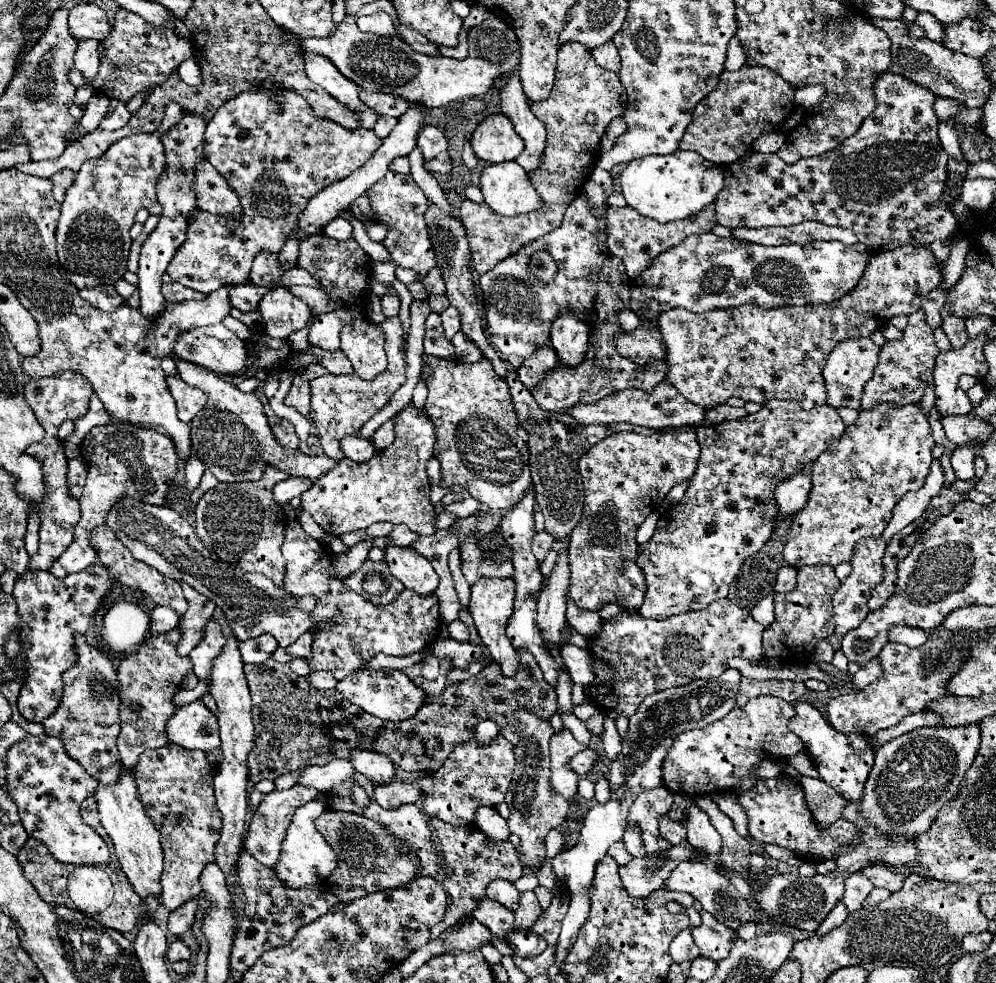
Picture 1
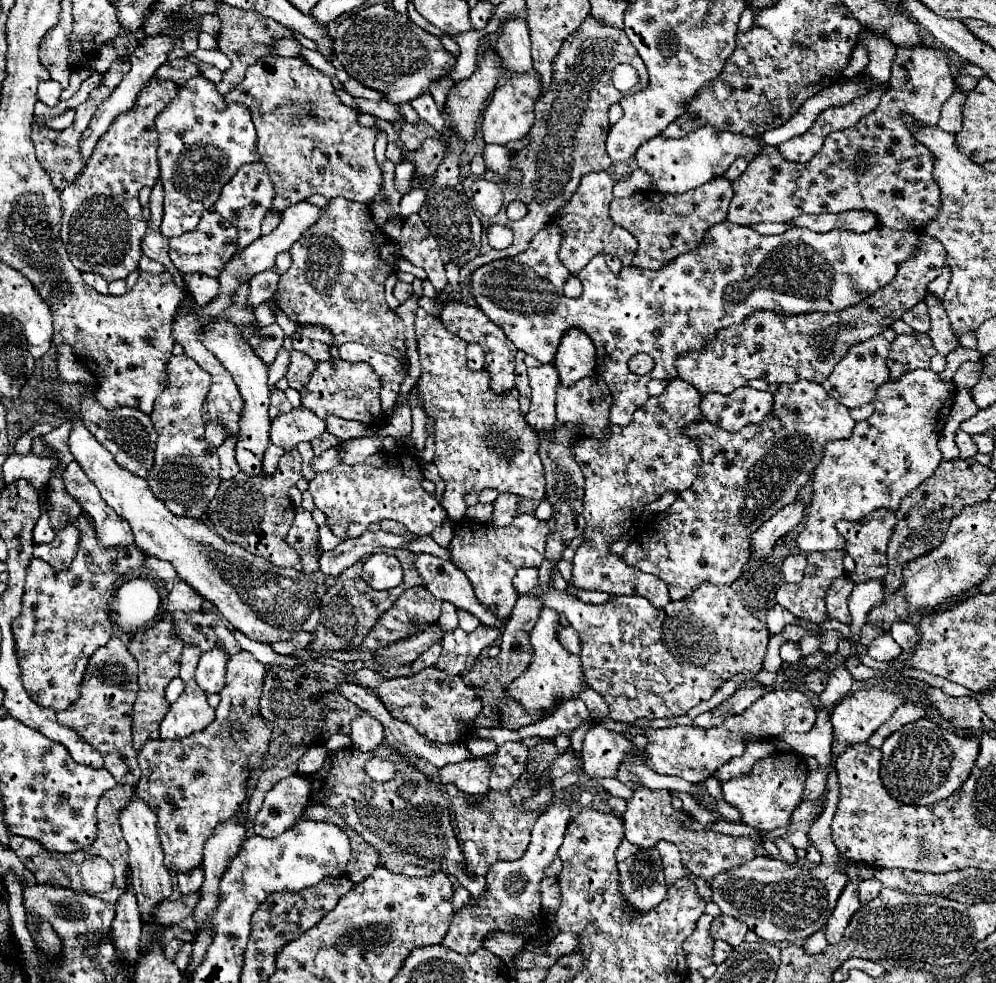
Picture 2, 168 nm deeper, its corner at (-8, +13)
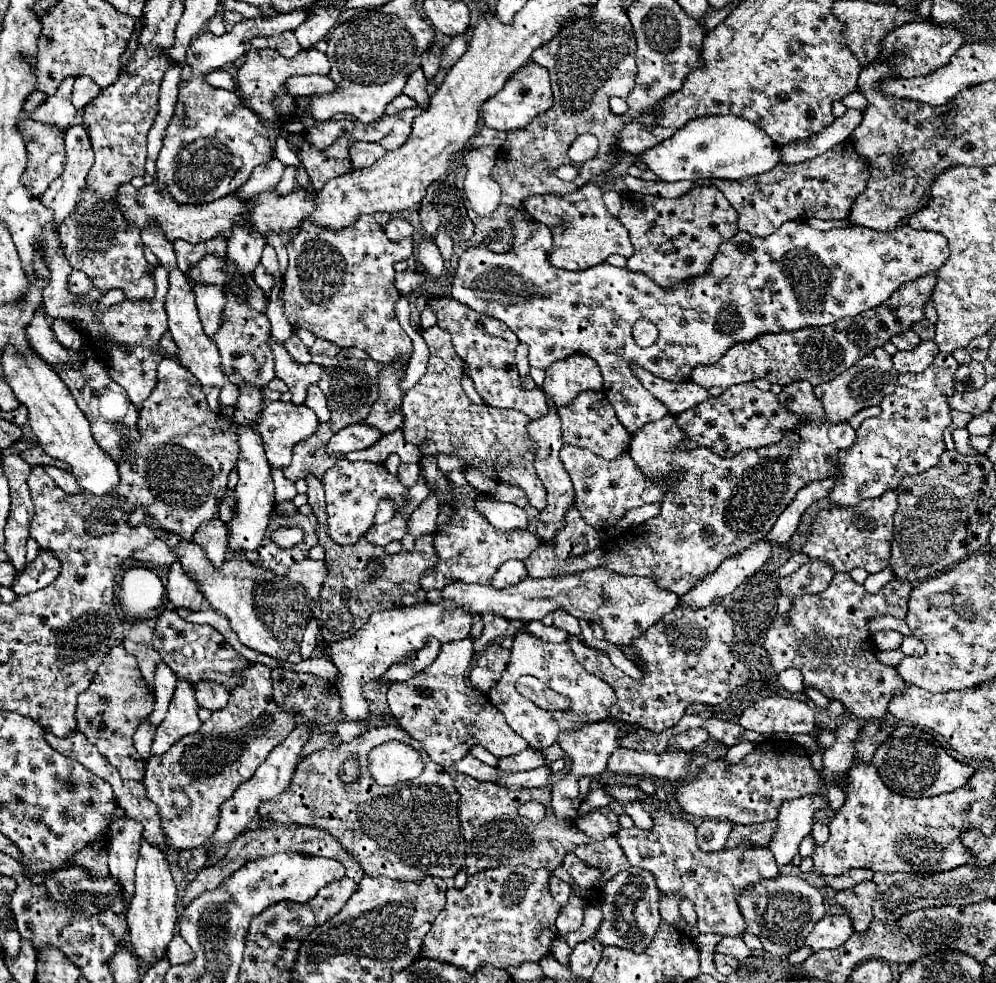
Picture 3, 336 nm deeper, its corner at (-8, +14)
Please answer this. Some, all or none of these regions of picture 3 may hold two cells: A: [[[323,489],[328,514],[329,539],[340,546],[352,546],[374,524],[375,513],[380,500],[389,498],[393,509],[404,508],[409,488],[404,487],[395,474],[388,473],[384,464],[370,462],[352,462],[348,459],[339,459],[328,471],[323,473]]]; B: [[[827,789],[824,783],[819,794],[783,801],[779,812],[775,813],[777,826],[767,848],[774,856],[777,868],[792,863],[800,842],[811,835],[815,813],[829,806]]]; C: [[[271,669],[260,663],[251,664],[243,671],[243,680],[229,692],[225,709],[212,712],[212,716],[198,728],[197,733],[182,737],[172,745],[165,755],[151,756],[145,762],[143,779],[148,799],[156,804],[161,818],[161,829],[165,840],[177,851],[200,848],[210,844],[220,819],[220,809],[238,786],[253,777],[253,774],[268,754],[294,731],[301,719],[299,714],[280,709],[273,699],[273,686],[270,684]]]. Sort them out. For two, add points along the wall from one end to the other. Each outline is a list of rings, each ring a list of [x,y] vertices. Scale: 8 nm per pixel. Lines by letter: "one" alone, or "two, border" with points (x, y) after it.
A: one
B: one
C: one

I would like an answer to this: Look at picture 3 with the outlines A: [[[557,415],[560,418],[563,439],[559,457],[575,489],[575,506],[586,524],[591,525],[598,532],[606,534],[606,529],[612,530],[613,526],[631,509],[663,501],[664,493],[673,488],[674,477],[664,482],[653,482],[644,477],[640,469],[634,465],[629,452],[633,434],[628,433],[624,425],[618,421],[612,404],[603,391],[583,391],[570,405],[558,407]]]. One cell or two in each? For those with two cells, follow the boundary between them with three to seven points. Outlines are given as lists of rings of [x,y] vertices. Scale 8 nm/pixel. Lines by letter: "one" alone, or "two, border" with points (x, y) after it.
A: two, border (563, 445), (588, 448), (606, 459), (614, 459), (628, 451)

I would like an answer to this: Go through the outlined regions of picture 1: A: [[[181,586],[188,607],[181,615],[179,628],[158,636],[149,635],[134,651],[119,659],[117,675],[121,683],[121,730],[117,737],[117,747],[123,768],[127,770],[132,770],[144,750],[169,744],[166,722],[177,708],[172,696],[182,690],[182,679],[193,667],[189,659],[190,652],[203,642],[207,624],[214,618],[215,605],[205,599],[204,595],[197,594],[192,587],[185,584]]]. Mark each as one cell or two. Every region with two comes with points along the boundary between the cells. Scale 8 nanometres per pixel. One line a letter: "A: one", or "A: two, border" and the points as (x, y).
A: two, border (179, 627), (180, 635), (175, 650), (181, 656), (188, 657)

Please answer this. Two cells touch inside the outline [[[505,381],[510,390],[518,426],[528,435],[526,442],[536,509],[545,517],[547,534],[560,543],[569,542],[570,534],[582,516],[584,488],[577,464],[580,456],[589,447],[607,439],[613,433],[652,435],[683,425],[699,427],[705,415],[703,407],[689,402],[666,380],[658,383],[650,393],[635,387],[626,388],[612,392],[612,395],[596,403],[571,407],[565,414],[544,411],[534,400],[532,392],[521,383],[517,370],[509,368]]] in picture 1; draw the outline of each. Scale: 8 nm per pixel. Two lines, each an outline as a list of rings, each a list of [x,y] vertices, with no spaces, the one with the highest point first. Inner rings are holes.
[[[509,368],[505,381],[510,390],[518,426],[528,435],[526,442],[536,509],[540,510],[545,517],[547,534],[550,534],[556,542],[569,542],[570,534],[582,516],[584,504],[583,483],[580,472],[577,471],[580,456],[584,455],[589,447],[607,439],[613,433],[635,432],[641,435],[652,435],[658,431],[625,422],[610,425],[599,423],[583,425],[577,423],[576,419],[567,413],[553,414],[553,412],[544,411],[534,400],[532,392],[521,383],[517,370]]]
[[[664,380],[658,383],[650,393],[645,393],[643,390],[635,387],[626,388],[612,392],[612,395],[608,395],[608,397],[604,397],[596,403],[579,404],[579,406],[571,407],[571,410],[567,410],[566,413],[574,417],[577,423],[583,425],[592,423],[610,425],[625,422],[657,431],[664,431],[664,429],[683,427],[683,425],[691,425],[694,428],[699,427],[702,424],[705,409],[689,402],[675,387]]]

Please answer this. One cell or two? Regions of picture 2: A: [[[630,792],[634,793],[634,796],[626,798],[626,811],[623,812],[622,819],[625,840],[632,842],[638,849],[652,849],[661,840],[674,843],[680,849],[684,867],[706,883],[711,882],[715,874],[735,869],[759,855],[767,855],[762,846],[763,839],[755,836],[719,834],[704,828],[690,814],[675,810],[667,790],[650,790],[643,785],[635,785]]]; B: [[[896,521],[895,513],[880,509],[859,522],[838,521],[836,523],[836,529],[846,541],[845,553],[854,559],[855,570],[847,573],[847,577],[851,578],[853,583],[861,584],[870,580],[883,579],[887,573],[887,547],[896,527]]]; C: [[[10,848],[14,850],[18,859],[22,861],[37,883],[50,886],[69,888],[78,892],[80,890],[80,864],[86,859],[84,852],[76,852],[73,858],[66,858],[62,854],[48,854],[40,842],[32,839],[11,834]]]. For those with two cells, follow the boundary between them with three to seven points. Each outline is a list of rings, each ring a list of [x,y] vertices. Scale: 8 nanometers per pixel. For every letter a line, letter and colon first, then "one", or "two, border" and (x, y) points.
A: one
B: one
C: one

